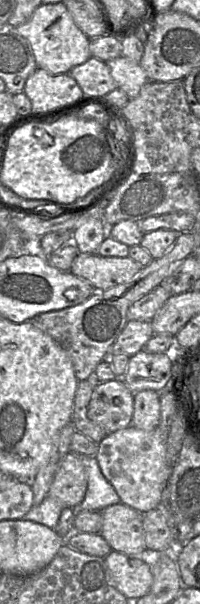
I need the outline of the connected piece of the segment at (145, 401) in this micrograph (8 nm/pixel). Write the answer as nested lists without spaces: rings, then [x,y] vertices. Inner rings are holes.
[[[144,390],[134,393],[132,423],[137,429],[152,431],[160,422],[160,392]]]

